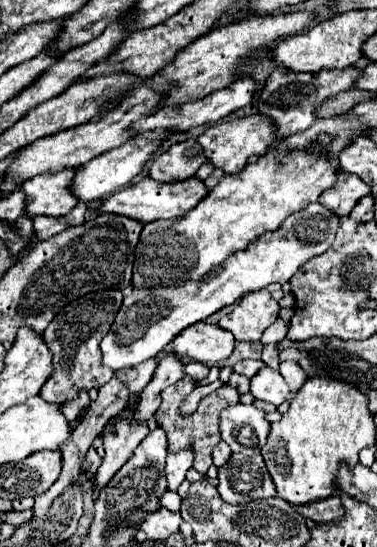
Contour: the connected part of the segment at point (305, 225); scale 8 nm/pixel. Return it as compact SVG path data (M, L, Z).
M315 202L305 210L291 214L281 228L261 234L255 242L251 242L251 246L247 246L247 250L227 258L227 262L211 270L203 282L185 282L183 286L167 286L159 290L143 290L133 286L131 294L125 296L109 334L101 342L103 364L113 370L137 366L157 356L187 326L207 320L221 308L235 304L241 296L261 290L273 282L289 282L307 260L323 254L331 246L337 228L339 218Z

